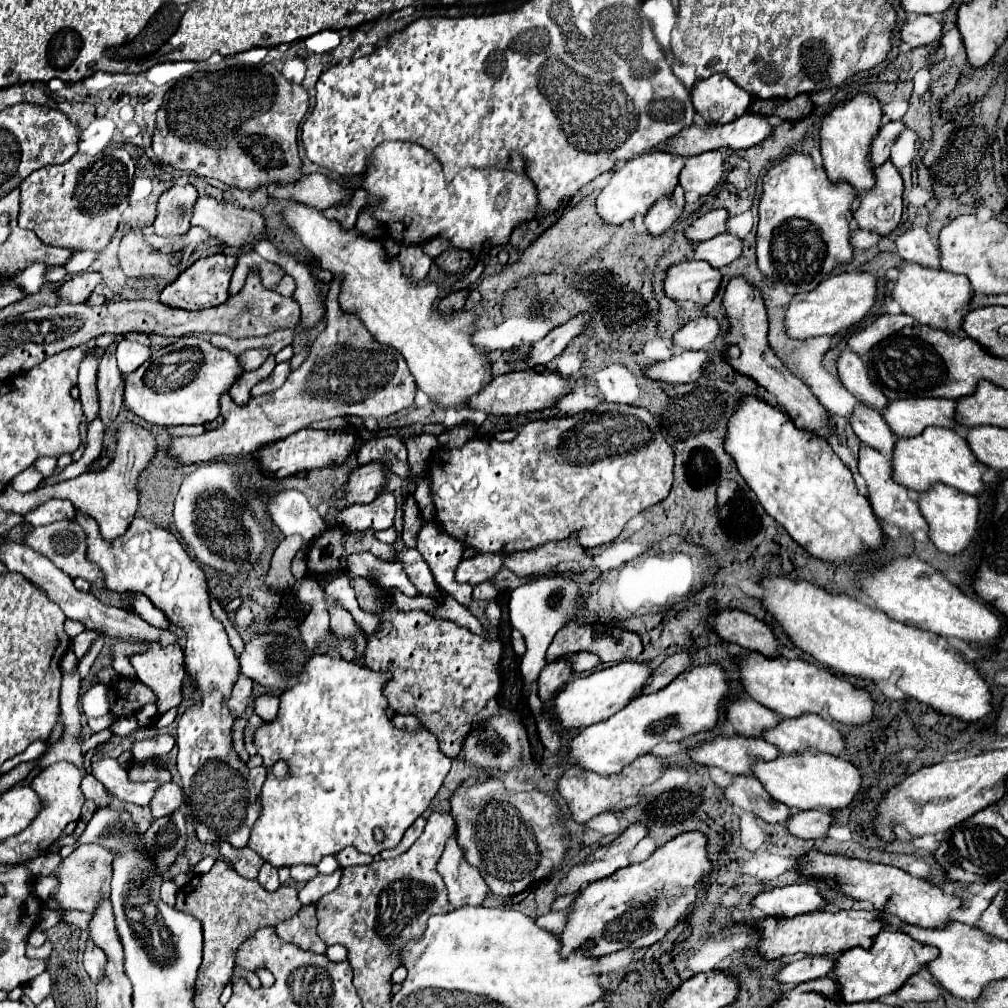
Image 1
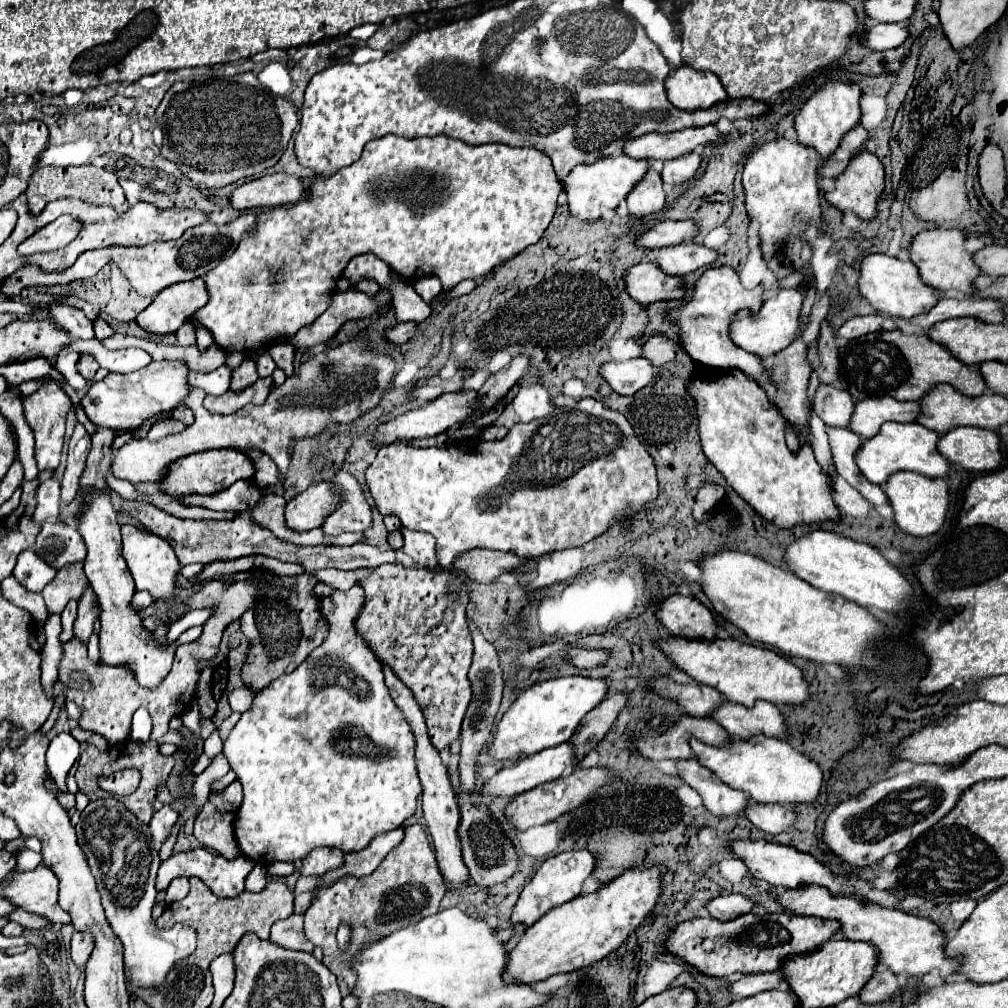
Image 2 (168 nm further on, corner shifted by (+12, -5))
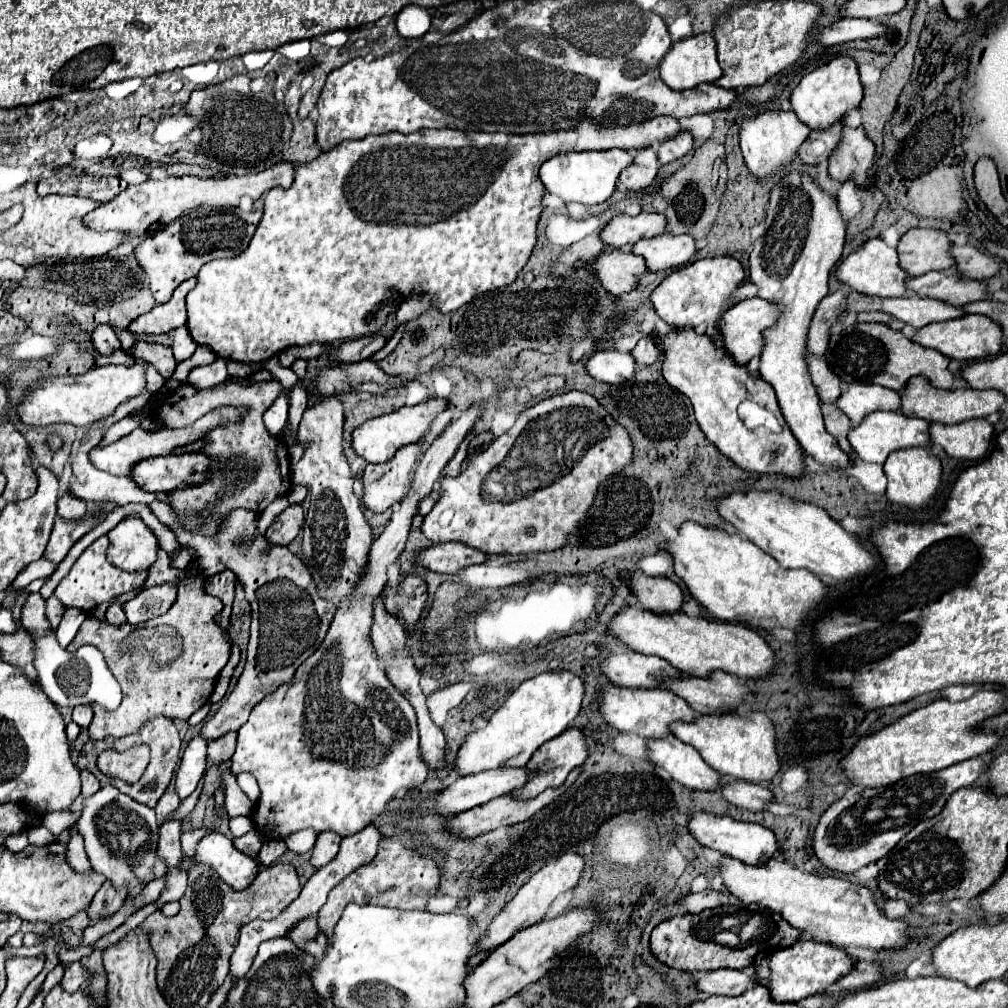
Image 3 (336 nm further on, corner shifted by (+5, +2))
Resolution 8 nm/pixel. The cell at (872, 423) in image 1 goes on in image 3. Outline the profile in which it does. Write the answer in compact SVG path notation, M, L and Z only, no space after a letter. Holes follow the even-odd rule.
M807 356L807 364L811 370L813 384L819 388L821 402L835 404L835 400L839 400L839 396L841 396L841 386L843 386L839 376L835 376L835 372L831 372L831 368L827 366L827 362L823 358Z

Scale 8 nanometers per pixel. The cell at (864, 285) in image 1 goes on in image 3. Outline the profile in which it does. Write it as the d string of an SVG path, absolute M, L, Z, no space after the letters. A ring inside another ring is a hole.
M759 296L743 300L729 308L721 318L721 346L735 358L737 364L747 364L753 356L761 356L765 348L763 332L773 328L779 320L779 304L763 300Z

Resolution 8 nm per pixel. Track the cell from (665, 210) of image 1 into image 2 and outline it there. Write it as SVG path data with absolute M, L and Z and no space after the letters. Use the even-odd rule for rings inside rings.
M648 169L646 175L632 187L632 191L626 197L628 211L634 217L644 217L650 213L656 213L664 207L664 189L660 173L654 169Z

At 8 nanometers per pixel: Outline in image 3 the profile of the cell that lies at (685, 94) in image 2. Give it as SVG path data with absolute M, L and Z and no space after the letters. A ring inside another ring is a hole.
M711 34L691 36L671 46L661 62L661 78L671 90L683 92L699 84L713 84L723 76Z

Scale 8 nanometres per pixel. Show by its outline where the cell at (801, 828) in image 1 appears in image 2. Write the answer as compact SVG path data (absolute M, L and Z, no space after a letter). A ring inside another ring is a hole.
M750 803L744 809L744 815L750 823L772 835L786 831L794 823L794 811L780 803Z

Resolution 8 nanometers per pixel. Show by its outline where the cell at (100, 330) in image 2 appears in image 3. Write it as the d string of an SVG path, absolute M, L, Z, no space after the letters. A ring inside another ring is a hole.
M135 342L130 355L146 360L156 368L162 377L167 379L173 375L177 366L171 347L165 347L161 344Z

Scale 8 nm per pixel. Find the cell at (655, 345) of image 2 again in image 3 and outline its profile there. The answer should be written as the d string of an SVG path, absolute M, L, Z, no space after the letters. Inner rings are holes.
M643 336L637 346L631 350L631 354L635 356L639 366L651 366L657 362L657 358L661 356L661 350L657 348L655 340L651 336Z

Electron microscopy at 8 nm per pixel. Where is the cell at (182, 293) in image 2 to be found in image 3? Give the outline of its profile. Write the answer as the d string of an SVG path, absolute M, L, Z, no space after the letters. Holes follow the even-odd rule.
M195 278L179 284L179 288L173 292L169 302L165 302L161 306L155 306L147 314L143 314L137 320L133 320L131 326L129 326L129 332L165 334L165 332L171 332L171 330L175 330L179 326L185 326L187 324L185 298L195 288L195 284L197 284Z

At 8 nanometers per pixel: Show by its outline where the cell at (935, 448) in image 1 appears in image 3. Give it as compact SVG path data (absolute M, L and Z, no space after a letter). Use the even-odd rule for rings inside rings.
M873 412L869 414L859 426L855 426L849 432L849 442L855 450L855 454L863 462L875 462L883 464L887 456L895 450L905 450L905 448L929 448L931 446L931 434L929 434L929 422L923 418L909 418L903 416L901 412Z

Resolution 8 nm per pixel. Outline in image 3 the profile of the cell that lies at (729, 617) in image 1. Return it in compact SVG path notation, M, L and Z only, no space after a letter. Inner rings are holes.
M641 570L629 574L631 592L639 598L645 610L655 614L675 614L683 612L683 590L669 578L651 578Z

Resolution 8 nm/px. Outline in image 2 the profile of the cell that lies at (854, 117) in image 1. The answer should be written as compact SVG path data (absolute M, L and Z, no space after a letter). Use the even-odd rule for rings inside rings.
M828 81L812 97L804 101L798 115L794 117L794 129L798 133L798 141L806 143L808 147L814 147L822 159L832 155L832 151L838 147L842 135L850 131L854 125L860 123L860 87L856 83L844 83L844 81Z

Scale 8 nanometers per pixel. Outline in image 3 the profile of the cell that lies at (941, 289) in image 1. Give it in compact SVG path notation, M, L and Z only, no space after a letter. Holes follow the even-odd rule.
M881 238L867 240L857 252L849 254L837 268L837 278L845 284L849 284L855 292L879 296L879 298L903 298L907 296L907 274L903 272L899 264L899 254L895 248L887 246Z

